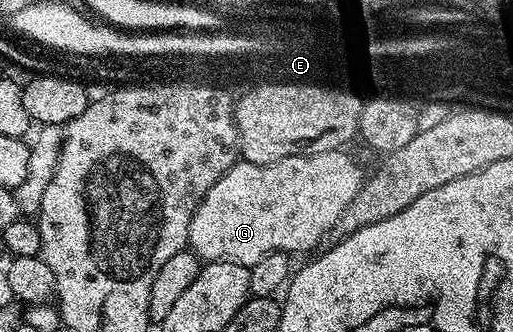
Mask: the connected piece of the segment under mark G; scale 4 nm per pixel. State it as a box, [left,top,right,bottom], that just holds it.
[189,150,364,268]

